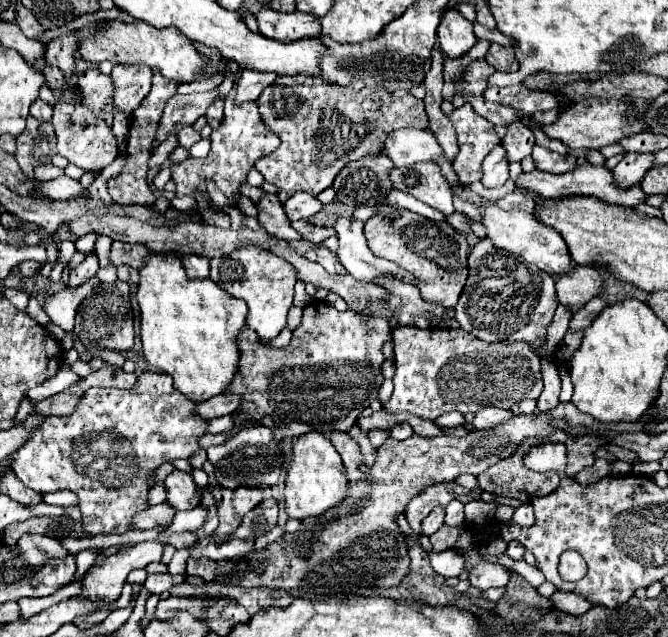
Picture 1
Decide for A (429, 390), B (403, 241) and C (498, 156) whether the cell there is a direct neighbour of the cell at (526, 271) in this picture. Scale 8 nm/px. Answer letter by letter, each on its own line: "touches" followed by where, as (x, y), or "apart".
A: touches (497, 341)
B: touches (467, 277)
C: apart

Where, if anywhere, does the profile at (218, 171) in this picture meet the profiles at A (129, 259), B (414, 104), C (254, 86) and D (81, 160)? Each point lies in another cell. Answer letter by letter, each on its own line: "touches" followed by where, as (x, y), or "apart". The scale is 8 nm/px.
A: apart
B: touches (270, 130)
C: touches (243, 102)
D: apart

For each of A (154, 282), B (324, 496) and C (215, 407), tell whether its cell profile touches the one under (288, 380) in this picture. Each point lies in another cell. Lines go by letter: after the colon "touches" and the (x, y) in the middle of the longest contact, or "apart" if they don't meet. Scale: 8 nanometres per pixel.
A: touches (238, 358)
B: touches (312, 431)
C: touches (240, 400)

